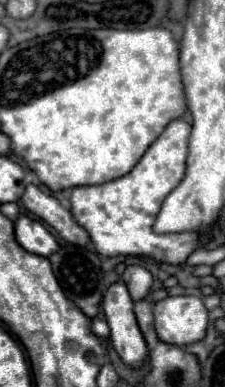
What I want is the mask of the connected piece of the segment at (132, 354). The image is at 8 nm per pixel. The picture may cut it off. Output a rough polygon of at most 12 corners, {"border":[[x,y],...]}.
{"border":[[122,280],[102,302],[110,340],[128,366],[148,358],[134,318],[134,302]]}

